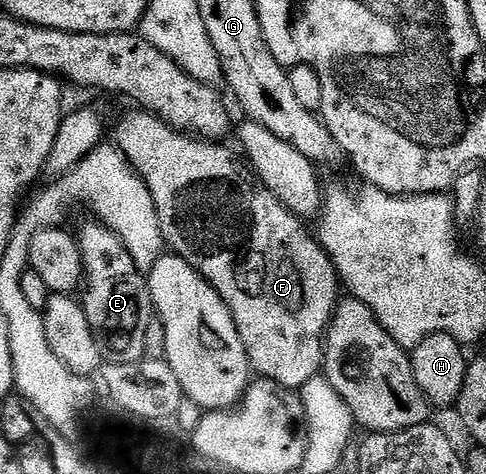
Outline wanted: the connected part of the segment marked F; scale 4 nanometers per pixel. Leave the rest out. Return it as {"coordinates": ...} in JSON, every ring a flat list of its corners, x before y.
{"coordinates":[[135,108,132,114,127,114,115,126,114,145,127,159,129,164,139,173,143,183,149,188,153,196,153,204,157,208,157,220,161,224,164,243,169,247,170,253,178,254,184,258,188,264,199,271,199,275,209,283,221,296,221,300,229,308,229,312,235,321,237,332,241,336,241,344,247,353,247,361,250,362,252,371,260,378,273,380,277,385,285,387,287,390,298,391,307,381,321,374,323,369,323,347,327,337,327,325,331,322,331,317,335,314,335,307,341,301,341,283,339,274,335,270,335,265,331,263,331,256,323,251,319,245,318,237,306,230,304,219,298,218,296,214,291,214,284,206,267,191,262,184,257,185,257,179,250,169,242,161,231,155,227,144,220,144,218,141,204,140,199,136,192,136,190,133,183,133,182,130,175,130,167,122,155,114,144,112]]}

